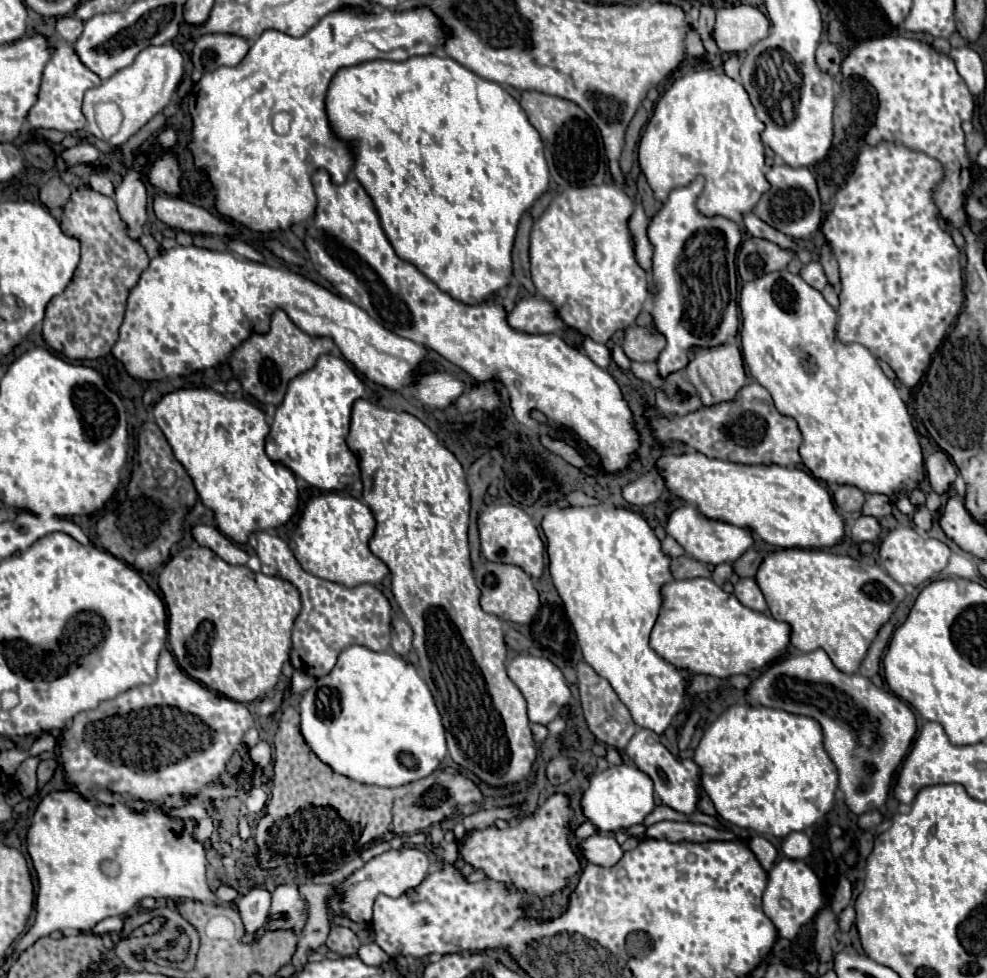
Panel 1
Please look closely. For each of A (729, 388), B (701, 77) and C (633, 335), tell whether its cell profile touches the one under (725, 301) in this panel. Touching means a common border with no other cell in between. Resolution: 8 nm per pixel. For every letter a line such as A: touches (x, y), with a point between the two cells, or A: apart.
A: touches (704, 346)
B: touches (696, 200)
C: touches (664, 337)

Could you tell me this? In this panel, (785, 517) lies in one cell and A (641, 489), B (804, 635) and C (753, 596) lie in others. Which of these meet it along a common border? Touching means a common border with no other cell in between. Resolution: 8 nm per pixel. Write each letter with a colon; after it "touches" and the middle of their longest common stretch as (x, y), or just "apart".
A: touches (660, 477)
B: touches (803, 547)
C: apart

